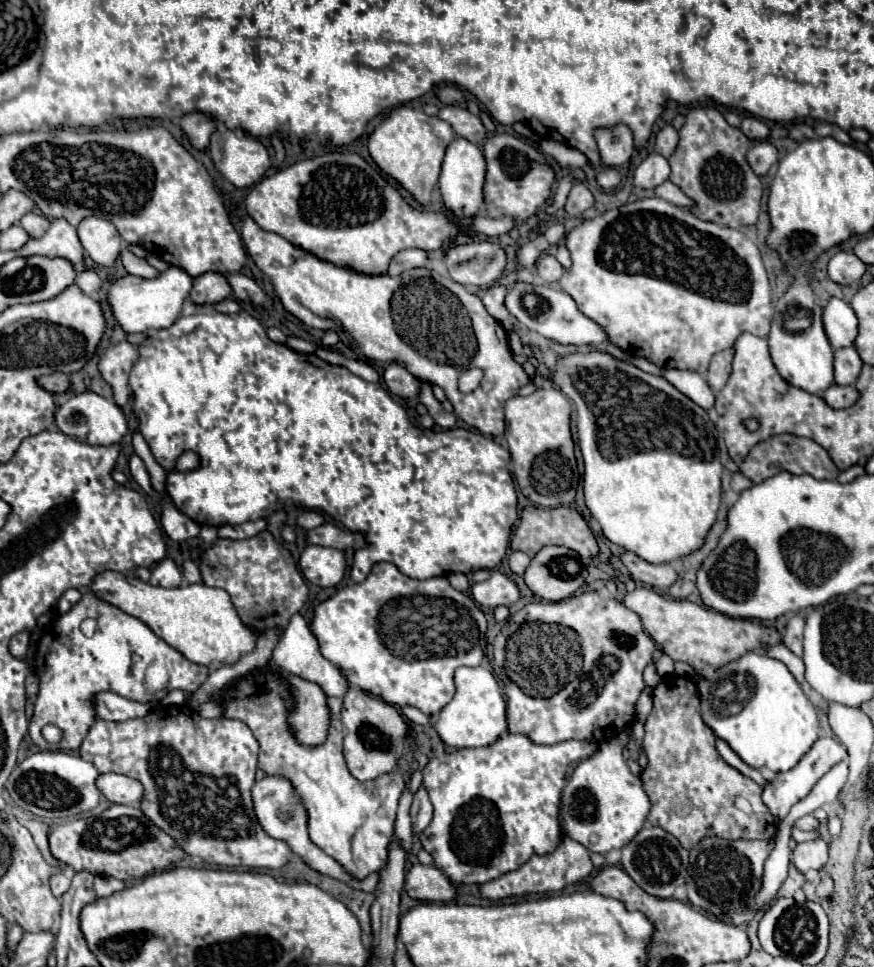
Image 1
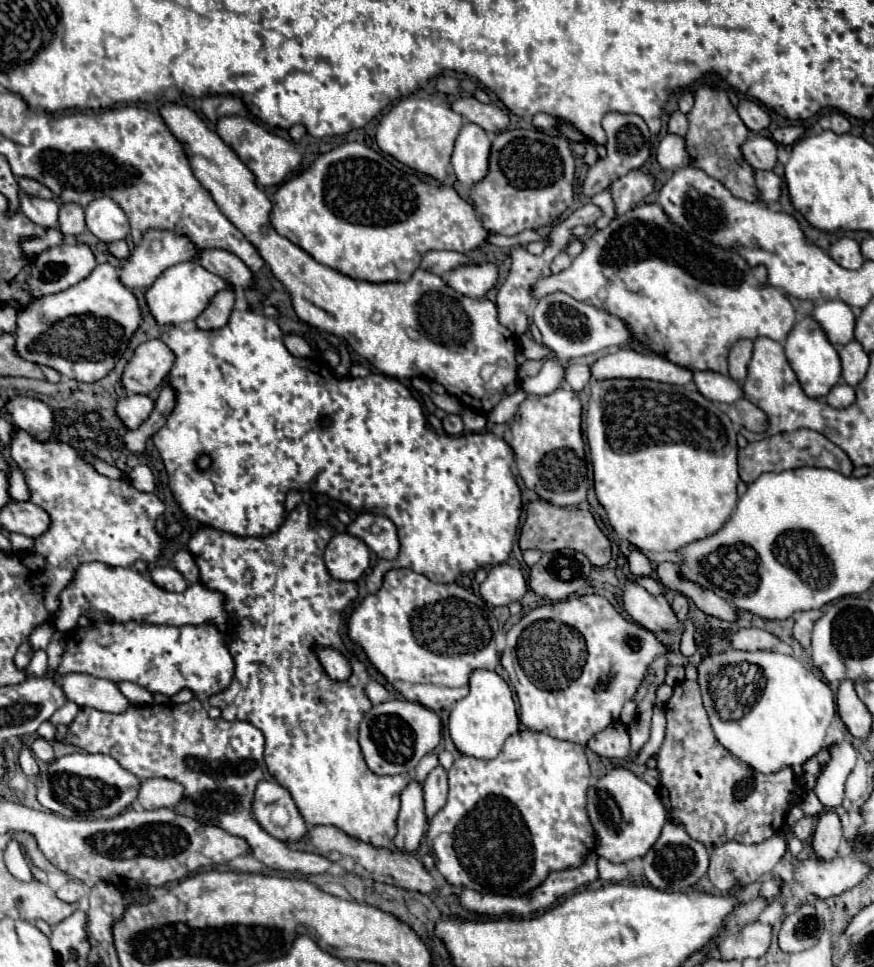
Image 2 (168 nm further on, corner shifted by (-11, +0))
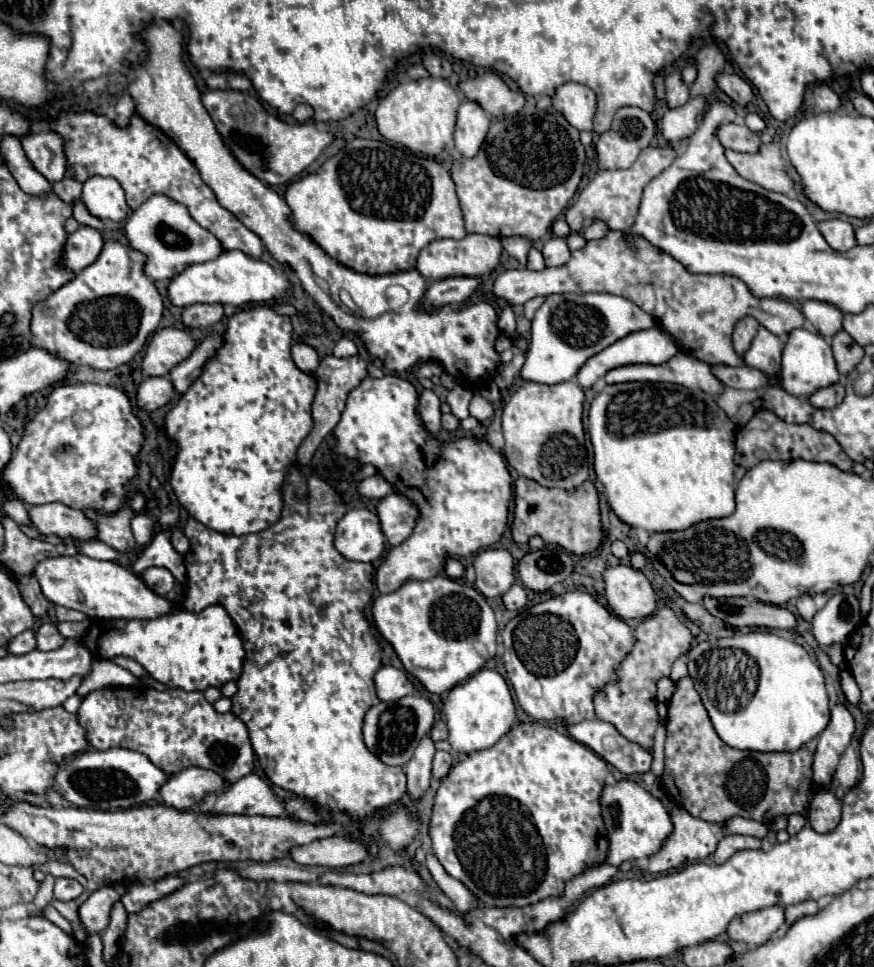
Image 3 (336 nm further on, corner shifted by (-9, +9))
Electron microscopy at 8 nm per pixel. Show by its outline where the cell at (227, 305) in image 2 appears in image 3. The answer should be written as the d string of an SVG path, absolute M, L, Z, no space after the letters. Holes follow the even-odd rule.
M189 305L183 309L183 323L189 329L197 327L211 327L219 323L223 317L221 305Z

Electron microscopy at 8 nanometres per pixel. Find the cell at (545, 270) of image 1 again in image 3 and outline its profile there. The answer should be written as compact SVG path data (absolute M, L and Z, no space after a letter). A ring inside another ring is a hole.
M551 237L545 245L543 245L543 257L545 257L545 265L547 267L557 267L557 265L565 265L569 261L569 247L565 243L563 237Z

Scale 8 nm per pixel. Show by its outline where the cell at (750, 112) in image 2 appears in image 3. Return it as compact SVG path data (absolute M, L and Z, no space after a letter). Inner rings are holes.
M721 73L721 75L717 77L717 85L719 85L719 89L721 89L733 103L737 103L737 105L741 105L741 107L747 107L747 105L755 99L751 85L749 85L743 77L739 77L739 75L725 75L725 73Z

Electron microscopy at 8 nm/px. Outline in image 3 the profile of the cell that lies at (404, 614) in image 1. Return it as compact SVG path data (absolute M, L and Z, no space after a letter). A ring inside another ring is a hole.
M433 577L429 581L405 581L397 591L379 595L371 615L381 637L393 647L405 671L429 693L445 693L477 673L497 651L497 621L485 597L471 585Z

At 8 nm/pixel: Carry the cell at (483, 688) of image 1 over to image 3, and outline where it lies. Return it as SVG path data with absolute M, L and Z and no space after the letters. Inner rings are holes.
M481 669L465 683L455 685L449 691L443 711L449 727L449 743L457 753L473 753L493 747L517 721L511 691L505 679L493 669Z

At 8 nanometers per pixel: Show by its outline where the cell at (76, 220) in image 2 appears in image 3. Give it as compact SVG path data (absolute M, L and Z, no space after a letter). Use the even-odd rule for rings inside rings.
M65 177L59 183L53 183L53 193L57 193L61 201L75 205L77 201L81 201L81 183L75 181L73 177Z

